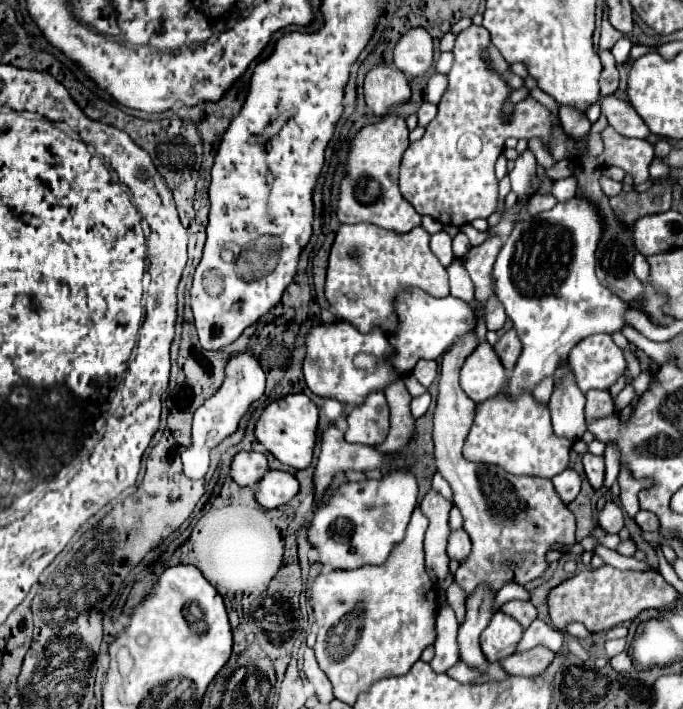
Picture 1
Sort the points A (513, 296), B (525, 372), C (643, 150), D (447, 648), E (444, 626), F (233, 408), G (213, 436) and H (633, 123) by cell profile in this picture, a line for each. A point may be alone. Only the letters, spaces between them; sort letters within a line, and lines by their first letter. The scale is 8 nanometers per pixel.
A B
C
D E
F G
H

